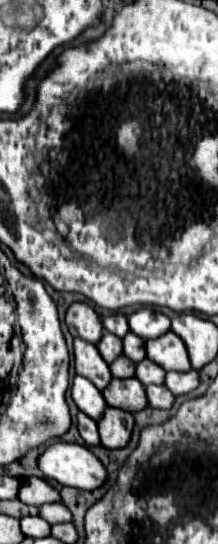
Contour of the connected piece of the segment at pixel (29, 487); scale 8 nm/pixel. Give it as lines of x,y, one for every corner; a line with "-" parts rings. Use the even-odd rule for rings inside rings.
30,477
22,481
22,489
18,491
18,499
26,505
44,505
52,501
60,501
58,491
40,477

